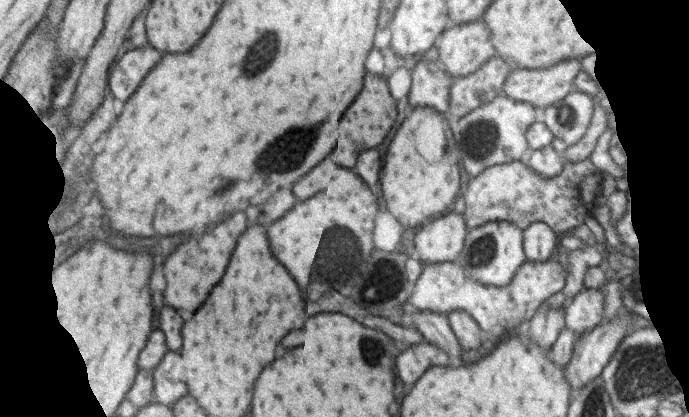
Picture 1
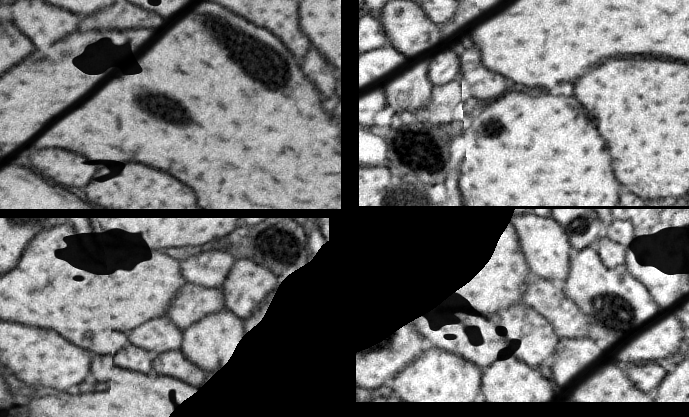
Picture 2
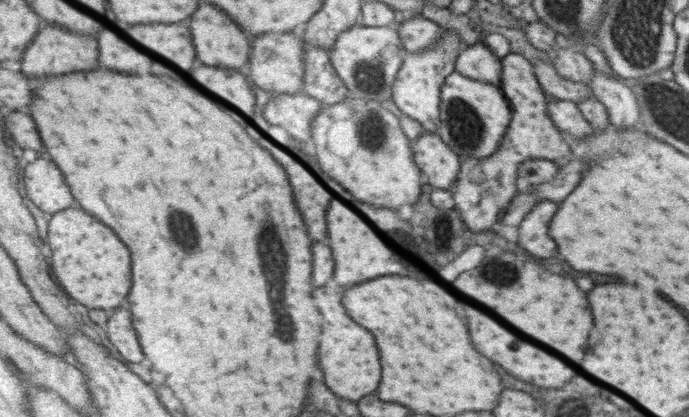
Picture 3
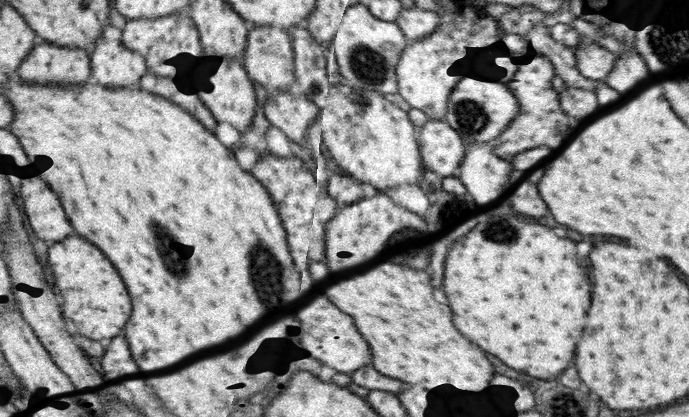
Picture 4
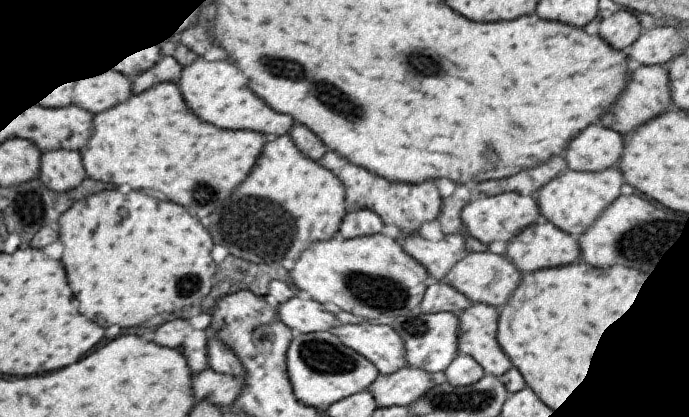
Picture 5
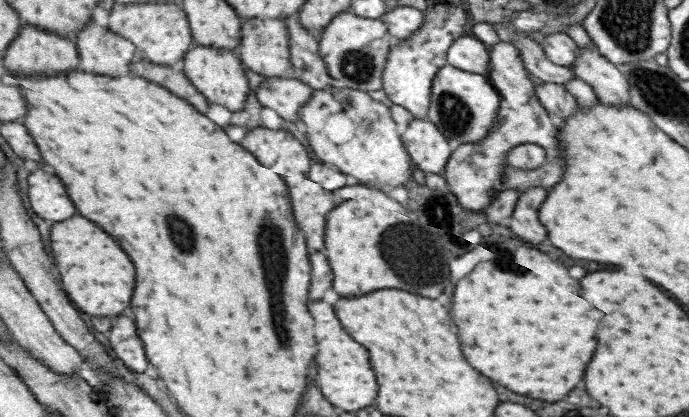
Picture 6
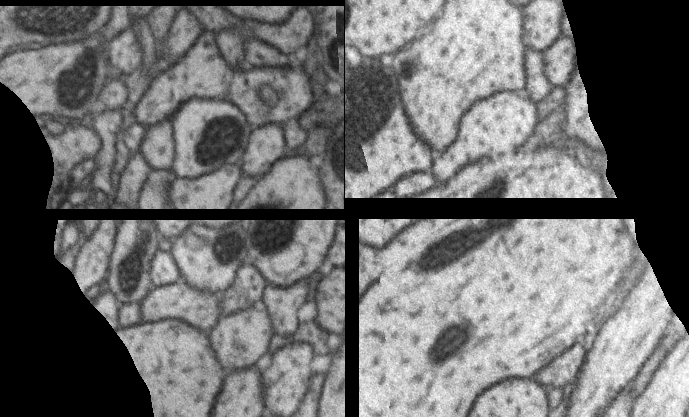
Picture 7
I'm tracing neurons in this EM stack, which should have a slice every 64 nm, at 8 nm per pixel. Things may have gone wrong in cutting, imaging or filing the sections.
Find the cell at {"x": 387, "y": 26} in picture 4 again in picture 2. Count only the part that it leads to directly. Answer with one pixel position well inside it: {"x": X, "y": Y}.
{"x": 616, "y": 302}

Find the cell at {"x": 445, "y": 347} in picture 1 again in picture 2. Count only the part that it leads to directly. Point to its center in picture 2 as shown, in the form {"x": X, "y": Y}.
{"x": 445, "y": 98}

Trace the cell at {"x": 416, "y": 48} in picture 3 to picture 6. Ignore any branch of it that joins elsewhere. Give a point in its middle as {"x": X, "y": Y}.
{"x": 403, "y": 23}

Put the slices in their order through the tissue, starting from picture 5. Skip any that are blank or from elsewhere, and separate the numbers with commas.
5, 7, 3, 6, 4, 1, 2

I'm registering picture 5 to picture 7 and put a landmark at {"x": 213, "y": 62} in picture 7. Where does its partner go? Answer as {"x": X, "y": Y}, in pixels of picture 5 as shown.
{"x": 257, "y": 391}

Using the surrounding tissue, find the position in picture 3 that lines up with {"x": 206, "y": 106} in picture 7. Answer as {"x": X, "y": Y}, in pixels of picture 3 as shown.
{"x": 503, "y": 127}

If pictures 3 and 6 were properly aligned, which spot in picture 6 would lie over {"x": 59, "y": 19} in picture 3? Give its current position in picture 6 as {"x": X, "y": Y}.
{"x": 42, "y": 28}

